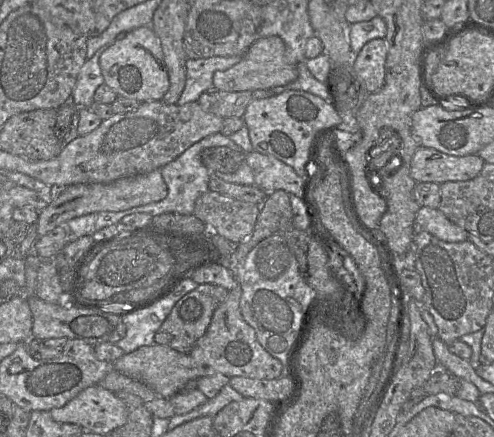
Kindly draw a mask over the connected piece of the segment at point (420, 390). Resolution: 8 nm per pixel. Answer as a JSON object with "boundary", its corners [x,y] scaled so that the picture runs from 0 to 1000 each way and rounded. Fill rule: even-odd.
{"boundary":[[[883,826],[883,842],[870,863],[850,883],[830,897],[822,918],[814,924],[808,945],[826,945],[842,924],[868,904],[901,899],[923,906],[929,892],[929,865],[913,856]]]}

